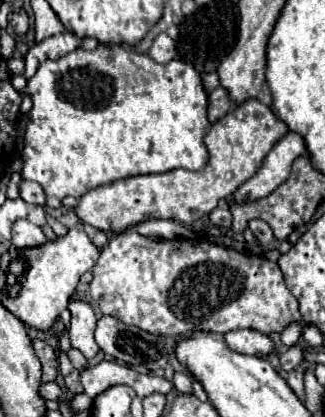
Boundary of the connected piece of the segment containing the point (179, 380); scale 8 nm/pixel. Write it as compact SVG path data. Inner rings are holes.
M176 372L173 378L173 385L181 395L185 395L185 393L193 393L191 378L185 373Z

